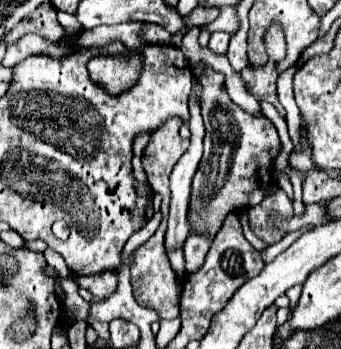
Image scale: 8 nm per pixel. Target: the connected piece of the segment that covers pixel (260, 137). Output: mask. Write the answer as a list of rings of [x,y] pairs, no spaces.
[[[202,63],[202,75],[198,81],[202,85],[200,107],[206,125],[206,137],[204,137],[204,155],[192,179],[188,225],[190,231],[214,239],[228,213],[254,207],[264,197],[276,191],[276,181],[262,187],[260,173],[272,171],[272,161],[280,153],[282,143],[270,119],[262,115],[248,115],[242,107],[232,103],[224,87],[222,73],[216,73],[210,65]]]

